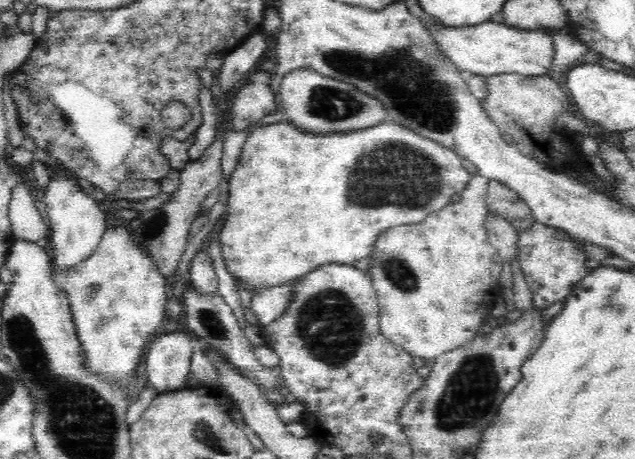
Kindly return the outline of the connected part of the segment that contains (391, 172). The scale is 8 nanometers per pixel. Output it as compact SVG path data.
M286 119L255 127L242 148L236 170L228 182L228 210L225 214L226 220L220 225L221 232L219 235L227 270L232 276L242 278L245 286L255 288L255 291L261 291L262 289L266 290L274 286L291 283L323 264L333 262L353 264L361 258L371 258L376 251L377 239L386 230L394 226L423 222L430 214L443 210L450 203L449 200L451 200L453 194L460 194L465 190L467 182L472 178L471 172L461 165L461 160L462 158L454 150L391 120L385 120L377 126L366 129L347 130L347 132L323 132L323 134L301 130L293 122Z

